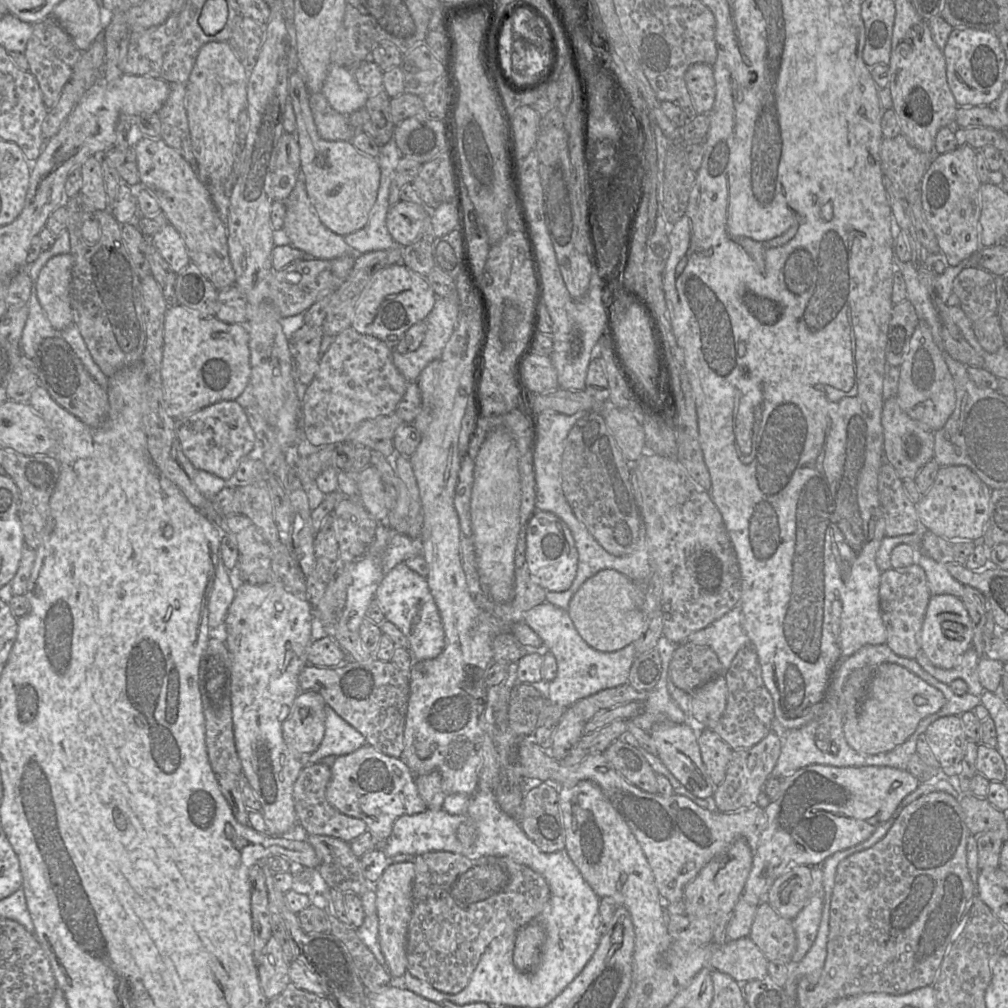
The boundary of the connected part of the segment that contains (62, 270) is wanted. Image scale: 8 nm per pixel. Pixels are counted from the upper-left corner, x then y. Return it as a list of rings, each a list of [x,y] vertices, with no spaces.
[[[70,254],[53,256],[41,269],[35,282],[39,303],[56,330],[64,330],[73,323],[70,298],[72,266]]]

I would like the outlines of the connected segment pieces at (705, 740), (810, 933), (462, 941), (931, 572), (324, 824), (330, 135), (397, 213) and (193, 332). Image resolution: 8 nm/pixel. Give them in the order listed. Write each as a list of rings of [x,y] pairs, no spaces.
[[[698,727],[697,740],[706,771],[716,786],[726,775],[733,749],[709,728]]]
[[[821,866],[811,868],[811,897],[806,906],[792,920],[796,935],[796,950],[792,962],[800,962],[813,945],[822,917],[824,891],[822,885],[823,873]]]
[[[447,851],[428,852],[413,858],[413,909],[408,930],[407,971],[434,989],[446,993],[461,992],[471,979],[488,945],[503,934],[516,933],[547,908],[549,886],[539,873],[507,857],[469,858]]]
[[[916,550],[914,564],[918,564],[925,571],[931,595],[948,594],[958,598],[962,596],[964,585],[953,578],[945,564],[922,555],[919,550]]]
[[[327,764],[308,765],[301,770],[293,788],[297,823],[307,834],[334,837],[350,843],[368,828],[363,820],[339,812],[327,801],[326,788],[330,779],[331,767]]]
[[[322,92],[310,94],[310,107],[317,131],[328,141],[351,141],[355,136],[349,117],[331,107]]]
[[[400,201],[387,214],[387,229],[402,247],[415,243],[427,231],[427,212],[416,203]]]
[[[178,304],[165,313],[163,340],[163,400],[167,414],[174,420],[220,401],[236,401],[249,386],[249,334],[242,325],[203,317]]]

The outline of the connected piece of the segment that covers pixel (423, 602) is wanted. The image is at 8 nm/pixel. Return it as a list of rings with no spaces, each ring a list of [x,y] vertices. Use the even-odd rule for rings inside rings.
[[[402,562],[384,574],[373,600],[382,610],[385,619],[393,623],[407,637],[409,651],[414,661],[433,659],[442,652],[445,646],[445,634],[426,577],[412,571]]]

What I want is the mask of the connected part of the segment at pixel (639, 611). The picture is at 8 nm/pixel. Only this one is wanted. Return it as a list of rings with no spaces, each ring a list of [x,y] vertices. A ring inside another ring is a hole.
[[[605,569],[587,579],[573,595],[566,609],[581,638],[593,649],[614,652],[635,643],[645,623],[644,588],[624,574]]]

